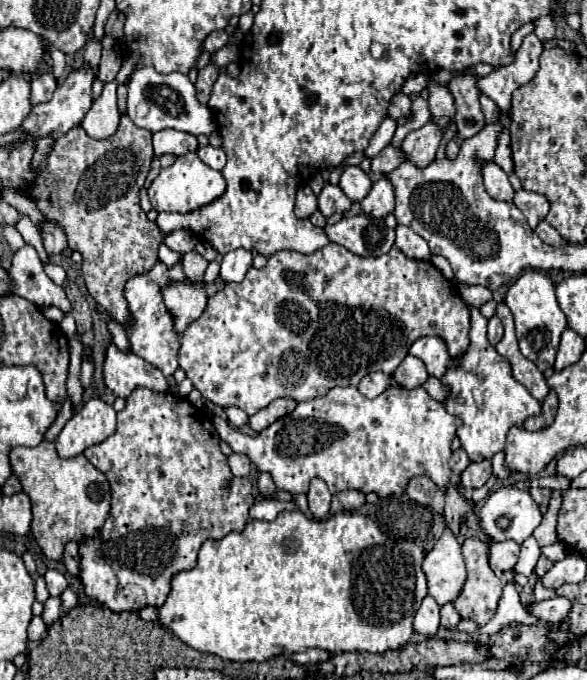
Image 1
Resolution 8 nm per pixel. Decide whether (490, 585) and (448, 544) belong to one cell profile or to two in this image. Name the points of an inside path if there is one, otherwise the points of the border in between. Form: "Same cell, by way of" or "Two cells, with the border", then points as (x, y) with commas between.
Two cells, with the border (452, 602), (460, 594), (462, 585), (466, 582), (467, 577), (465, 561), (461, 552), (462, 539)

